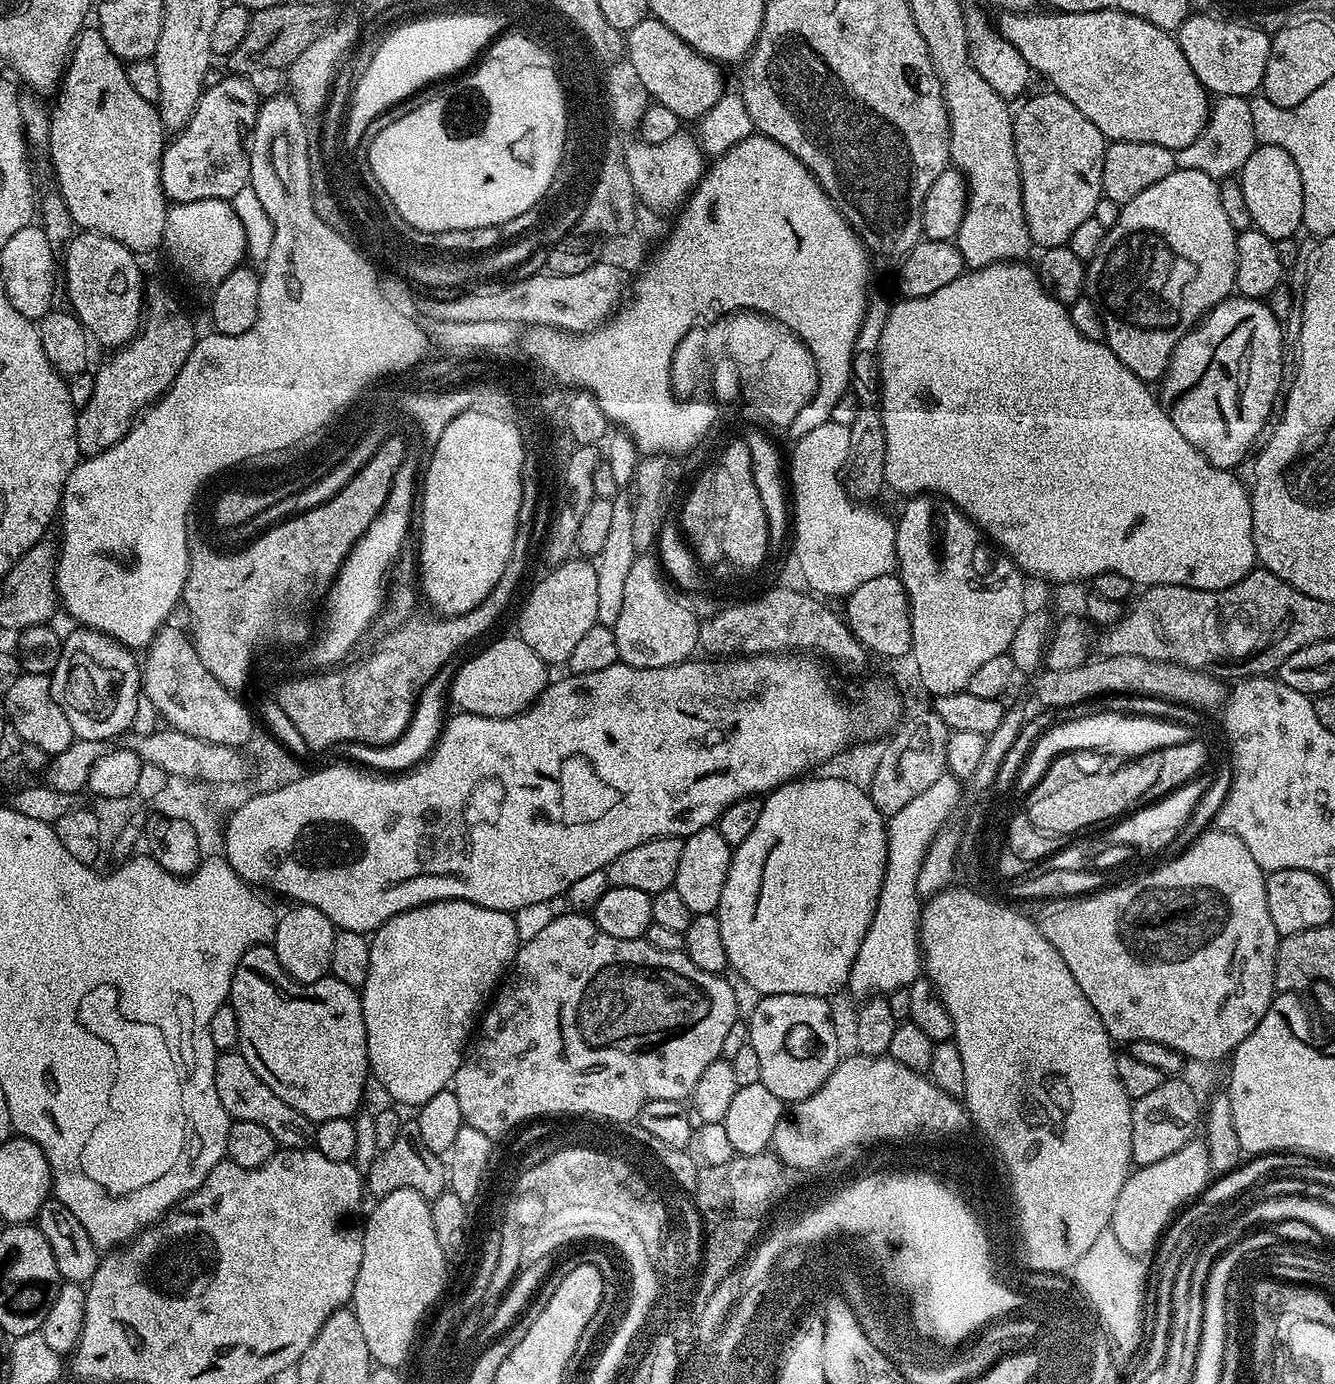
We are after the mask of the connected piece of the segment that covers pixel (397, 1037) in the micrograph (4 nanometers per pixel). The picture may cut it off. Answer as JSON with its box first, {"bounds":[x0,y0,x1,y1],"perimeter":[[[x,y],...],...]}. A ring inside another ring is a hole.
{"bounds":[360,900,522,1106],"perimeter":[[[439,900],[433,904],[423,904],[417,908],[406,910],[402,914],[390,918],[375,932],[371,933],[370,974],[366,974],[366,982],[360,992],[360,1005],[366,1022],[368,1067],[375,1083],[377,1080],[378,1083],[384,1084],[385,1090],[398,1103],[414,1104],[414,1106],[424,1105],[429,1102],[430,1098],[434,1098],[436,1094],[451,1085],[452,1079],[460,1069],[460,1063],[464,1061],[466,1049],[470,1044],[470,1037],[477,1027],[478,1017],[481,1015],[482,1009],[489,1003],[490,997],[497,991],[501,981],[505,979],[506,969],[516,959],[516,949],[522,940],[522,935],[520,936],[519,930],[516,929],[516,919],[517,917],[511,912],[478,906],[469,900]]]}

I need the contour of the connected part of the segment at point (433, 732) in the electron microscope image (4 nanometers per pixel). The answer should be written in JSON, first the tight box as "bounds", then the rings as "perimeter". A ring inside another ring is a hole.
{"bounds":[340,661,457,772],"perimeter":[[[453,661],[448,662],[421,689],[408,727],[401,733],[398,739],[385,745],[346,743],[341,745],[340,752],[343,752],[346,757],[354,759],[351,761],[378,772],[404,772],[421,763],[431,753],[436,741],[439,739],[440,733],[443,731],[443,725],[446,720],[446,715],[444,716],[444,700],[446,704],[446,695],[449,693],[452,680],[456,676],[456,669],[457,665]]]}

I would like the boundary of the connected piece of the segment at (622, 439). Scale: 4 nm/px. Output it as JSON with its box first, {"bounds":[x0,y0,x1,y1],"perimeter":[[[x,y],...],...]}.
{"bounds":[596,430,640,627],"perimeter":[[[623,430],[615,431],[606,442],[606,461],[616,479],[619,489],[616,496],[611,500],[613,505],[613,518],[610,521],[609,537],[606,538],[606,544],[596,560],[596,573],[598,574],[598,618],[597,623],[608,627],[615,627],[618,616],[622,612],[623,588],[626,586],[627,575],[630,574],[630,567],[636,560],[638,550],[634,546],[634,518],[633,510],[635,508],[633,497],[630,492],[626,492],[628,487],[635,479],[636,465],[640,458],[640,453],[636,449],[636,444],[632,437]]]}

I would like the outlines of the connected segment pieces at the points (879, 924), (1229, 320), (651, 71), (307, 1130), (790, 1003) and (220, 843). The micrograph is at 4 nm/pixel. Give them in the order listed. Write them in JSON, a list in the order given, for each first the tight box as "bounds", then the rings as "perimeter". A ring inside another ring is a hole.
[{"bounds":[848,772,961,998],"perimeter":[[[945,772],[934,784],[922,794],[913,798],[902,810],[893,814],[888,820],[887,868],[883,875],[882,891],[879,894],[878,906],[874,910],[874,918],[870,922],[870,930],[866,930],[866,938],[862,938],[862,946],[858,946],[858,954],[854,958],[854,966],[848,975],[848,984],[852,992],[861,998],[879,997],[889,994],[900,987],[909,987],[922,976],[922,953],[920,950],[920,913],[922,900],[918,893],[918,878],[925,856],[942,827],[949,823],[949,818],[960,800],[961,783],[951,773]]]},{"bounds":[1158,294,1284,470],"perimeter":[[[1233,294],[1227,300],[1223,300],[1221,304],[1214,305],[1208,311],[1208,315],[1203,317],[1191,332],[1185,334],[1176,343],[1176,348],[1172,351],[1168,368],[1164,372],[1162,383],[1159,385],[1161,388],[1158,388],[1159,399],[1164,407],[1168,409],[1168,416],[1174,422],[1174,426],[1178,426],[1178,431],[1181,432],[1182,438],[1186,438],[1186,442],[1190,442],[1190,446],[1197,448],[1214,466],[1229,470],[1235,469],[1237,467],[1235,464],[1240,464],[1247,458],[1248,451],[1252,448],[1252,443],[1256,439],[1258,439],[1257,441],[1261,439],[1260,431],[1264,427],[1266,427],[1265,429],[1269,427],[1268,419],[1272,416],[1272,407],[1275,404],[1277,407],[1278,397],[1281,395],[1280,379],[1284,376],[1284,332],[1280,328],[1283,328],[1281,321],[1274,318],[1274,314],[1268,309],[1267,303],[1263,299]]]},{"bounds":[626,18,726,121],"perimeter":[[[649,18],[638,22],[638,26],[626,34],[626,43],[628,59],[633,63],[635,73],[651,99],[666,106],[666,110],[671,110],[680,121],[699,121],[706,110],[710,110],[710,106],[714,106],[714,102],[718,102],[718,98],[724,95],[726,85],[720,73],[721,65],[696,52],[661,20]]]},{"bounds":[214,1051,316,1149],"perimeter":[[[239,1051],[219,1053],[216,1057],[216,1069],[214,1070],[214,1086],[218,1090],[218,1102],[226,1110],[226,1114],[232,1120],[242,1122],[258,1122],[265,1130],[274,1134],[277,1145],[281,1149],[286,1148],[310,1148],[316,1139],[316,1124],[306,1118],[306,1114],[298,1114],[294,1106],[282,1102],[254,1070],[250,1070],[250,1062],[242,1058]]]},{"bounds":[747,994,842,1102],"perimeter":[[[774,994],[760,996],[752,1008],[752,1017],[747,1017],[748,1043],[754,1046],[758,1054],[758,1063],[762,1065],[760,1083],[770,1090],[781,1102],[795,1102],[810,1098],[830,1078],[832,1071],[842,1059],[840,1036],[836,1033],[836,1024],[832,1021],[832,1008],[823,996],[806,994]]]},{"bounds":[152,775,252,859],"perimeter":[[[172,775],[168,776],[165,787],[152,802],[159,813],[174,819],[186,820],[191,824],[198,838],[201,859],[219,859],[225,852],[225,820],[249,800],[252,792],[248,787],[246,782],[206,783],[201,780],[186,779],[182,775]]]}]

